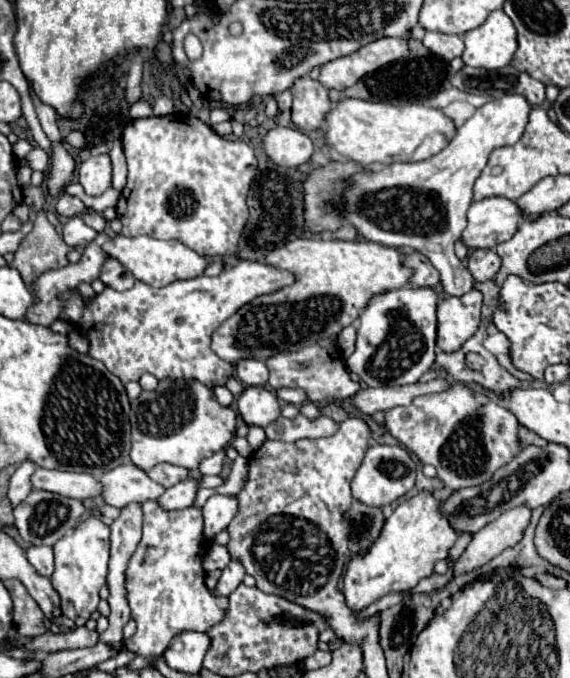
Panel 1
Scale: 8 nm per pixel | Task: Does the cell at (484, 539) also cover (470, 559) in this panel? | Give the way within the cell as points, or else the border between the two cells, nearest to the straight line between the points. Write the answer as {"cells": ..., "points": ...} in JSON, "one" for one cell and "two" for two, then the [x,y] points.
{"cells":"one","points":[[478,549]]}

